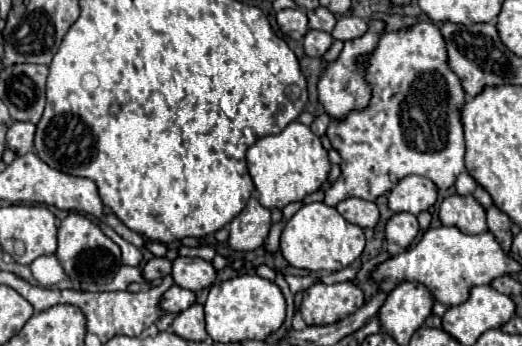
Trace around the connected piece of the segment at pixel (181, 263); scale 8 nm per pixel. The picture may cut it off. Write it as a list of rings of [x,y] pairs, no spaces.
[[[177,258],[173,262],[171,276],[177,286],[197,292],[213,284],[215,268],[211,266],[211,262],[201,258]]]

